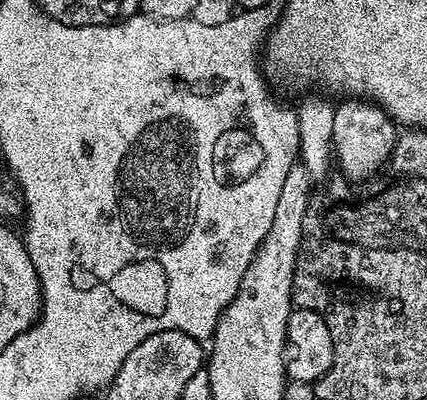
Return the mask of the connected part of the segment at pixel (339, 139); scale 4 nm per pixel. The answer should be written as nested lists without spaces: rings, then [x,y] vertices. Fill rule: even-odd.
[[[343,100],[335,106],[333,116],[333,158],[341,169],[342,177],[360,184],[366,178],[382,171],[391,158],[399,140],[400,131],[390,114],[382,106],[370,100]],[[340,102],[343,102],[340,104]]]

